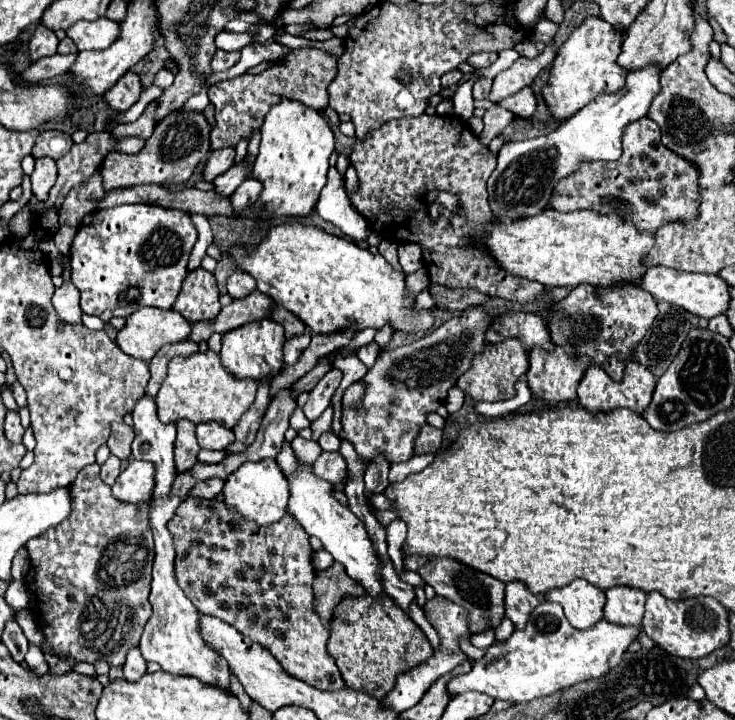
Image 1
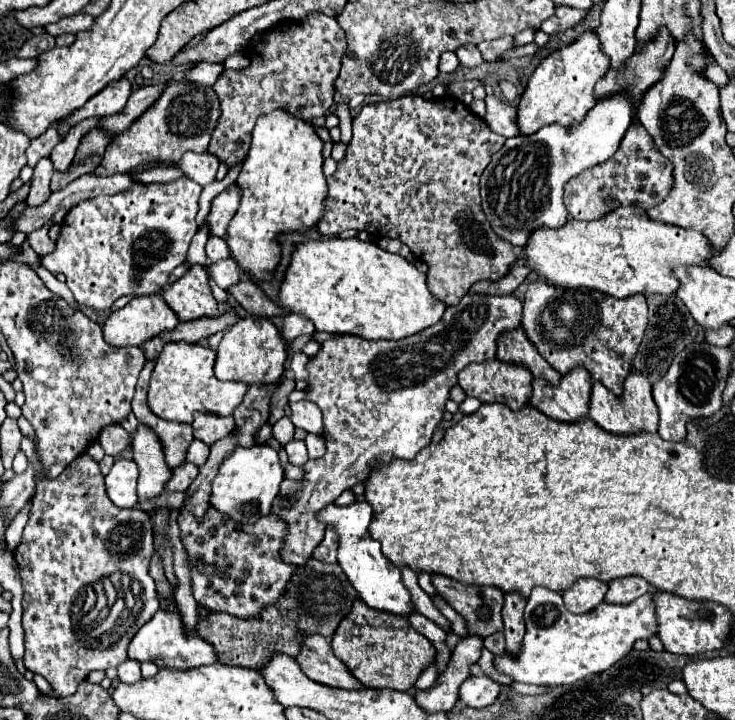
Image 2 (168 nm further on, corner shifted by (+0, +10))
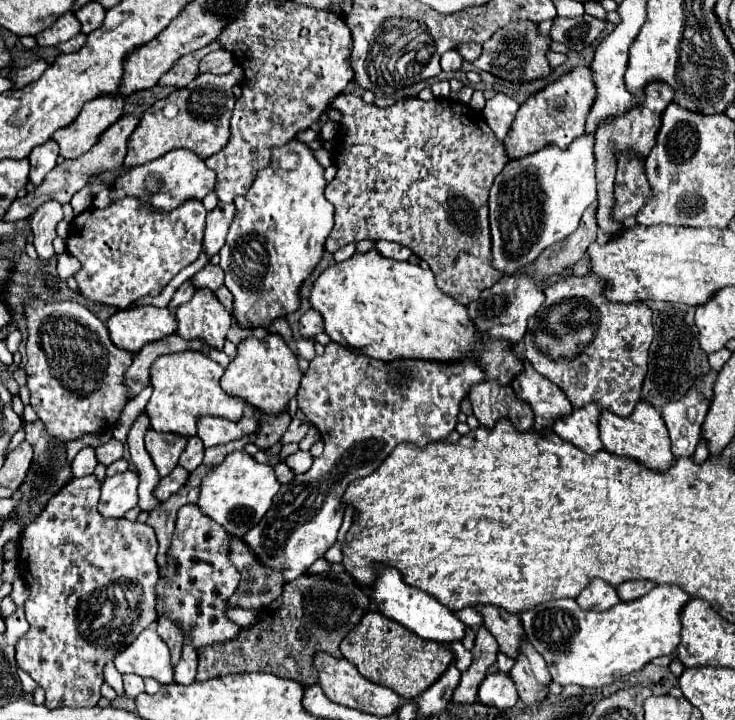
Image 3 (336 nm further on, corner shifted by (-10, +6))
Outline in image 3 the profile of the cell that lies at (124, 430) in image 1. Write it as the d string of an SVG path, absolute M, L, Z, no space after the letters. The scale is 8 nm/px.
M112 438L110 442L102 444L96 448L96 458L100 464L104 466L110 466L114 460L120 460L122 458L122 452L124 452L124 444L118 442L116 438Z

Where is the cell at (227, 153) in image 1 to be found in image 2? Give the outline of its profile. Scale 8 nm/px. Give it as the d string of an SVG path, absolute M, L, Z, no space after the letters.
M186 152L182 156L182 160L178 162L178 168L188 176L192 178L194 182L198 182L200 186L206 186L210 184L214 178L216 178L216 172L218 172L218 158L214 158L210 152Z

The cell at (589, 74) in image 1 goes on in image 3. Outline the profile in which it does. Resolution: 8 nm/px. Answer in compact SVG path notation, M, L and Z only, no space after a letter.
M574 68L570 74L558 78L554 84L546 86L538 94L530 96L518 110L516 120L512 122L512 128L508 136L504 138L504 150L510 160L524 158L536 150L542 150L544 146L558 146L568 148L574 138L584 134L586 116L592 108L596 90L592 82L592 70L590 68Z

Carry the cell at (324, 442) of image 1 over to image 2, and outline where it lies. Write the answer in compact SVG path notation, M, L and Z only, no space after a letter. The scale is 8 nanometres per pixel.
M310 400L292 402L290 410L292 410L290 420L296 428L304 428L310 434L322 434L322 412L318 410L318 406L314 406L314 402Z

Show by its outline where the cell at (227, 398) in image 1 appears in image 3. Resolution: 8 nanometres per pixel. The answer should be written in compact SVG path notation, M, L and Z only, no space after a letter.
M180 352L160 356L150 370L150 384L154 388L146 414L150 416L150 426L156 432L172 432L178 436L194 436L196 422L200 416L220 416L226 420L238 420L244 412L244 400L228 396L220 388L222 366L210 360L202 352Z

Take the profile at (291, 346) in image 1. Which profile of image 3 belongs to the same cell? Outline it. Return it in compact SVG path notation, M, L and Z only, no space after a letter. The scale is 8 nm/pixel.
M308 310L302 318L300 318L300 332L306 338L314 338L316 334L324 332L324 320L316 310Z

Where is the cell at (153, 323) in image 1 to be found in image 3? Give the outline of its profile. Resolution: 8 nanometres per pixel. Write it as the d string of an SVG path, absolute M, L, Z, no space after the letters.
M132 306L118 310L106 322L112 342L136 354L144 344L162 340L176 332L176 318L166 308L156 306Z

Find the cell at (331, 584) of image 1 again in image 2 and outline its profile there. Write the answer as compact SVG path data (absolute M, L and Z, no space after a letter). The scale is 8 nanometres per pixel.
M310 558L310 562L294 572L286 598L268 606L260 616L242 620L226 612L212 612L208 620L200 620L196 624L196 630L214 646L222 664L258 668L274 652L284 652L294 658L300 650L298 642L302 634L322 634L330 640L356 598L358 592L350 586L350 580L338 564L326 564Z

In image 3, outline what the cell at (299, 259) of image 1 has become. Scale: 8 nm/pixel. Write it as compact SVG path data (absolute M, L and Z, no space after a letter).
M370 250L368 254L354 254L350 260L324 270L312 288L310 304L322 314L326 334L334 342L342 344L348 350L358 350L372 360L392 362L404 358L430 360L440 364L476 360L478 366L484 370L484 380L498 380L502 386L512 384L512 378L516 378L516 374L520 374L520 370L524 368L524 360L516 356L512 344L480 332L474 322L470 322L468 308L436 286L432 270L422 270L418 264L398 262L384 256L380 258L376 250Z

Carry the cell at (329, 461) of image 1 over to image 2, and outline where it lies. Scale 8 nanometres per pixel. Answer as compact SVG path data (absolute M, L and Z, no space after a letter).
M308 434L304 442L306 442L306 446L308 446L308 456L310 456L312 460L322 458L322 454L326 452L326 442L324 442L324 438L318 436L318 434Z

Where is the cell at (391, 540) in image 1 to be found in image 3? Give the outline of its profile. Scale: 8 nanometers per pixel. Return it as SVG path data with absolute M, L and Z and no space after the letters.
M454 642L452 646L452 652L456 656L456 668L462 672L462 670L468 670L468 666L472 664L472 654L462 646L462 642Z

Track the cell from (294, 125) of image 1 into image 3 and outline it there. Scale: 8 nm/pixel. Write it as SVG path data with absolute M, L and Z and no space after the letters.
M292 140L280 148L272 148L272 160L270 160L270 166L260 170L248 190L246 196L242 198L234 198L234 206L236 206L236 214L234 214L234 220L230 224L230 230L228 230L228 236L226 236L226 244L222 246L220 250L220 268L224 270L224 286L232 292L234 296L234 310L232 310L232 318L236 320L236 324L240 328L268 328L276 318L284 318L288 314L292 314L298 306L300 306L300 286L302 282L312 274L312 270L318 266L322 254L324 254L324 242L334 226L334 206L326 200L324 196L324 188L326 188L326 180L324 180L324 168L316 162L314 158L314 152L298 142L298 140Z

